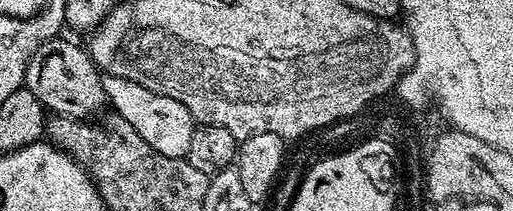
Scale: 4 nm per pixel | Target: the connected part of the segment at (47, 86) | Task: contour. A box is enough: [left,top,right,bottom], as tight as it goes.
[26,37,107,120]

